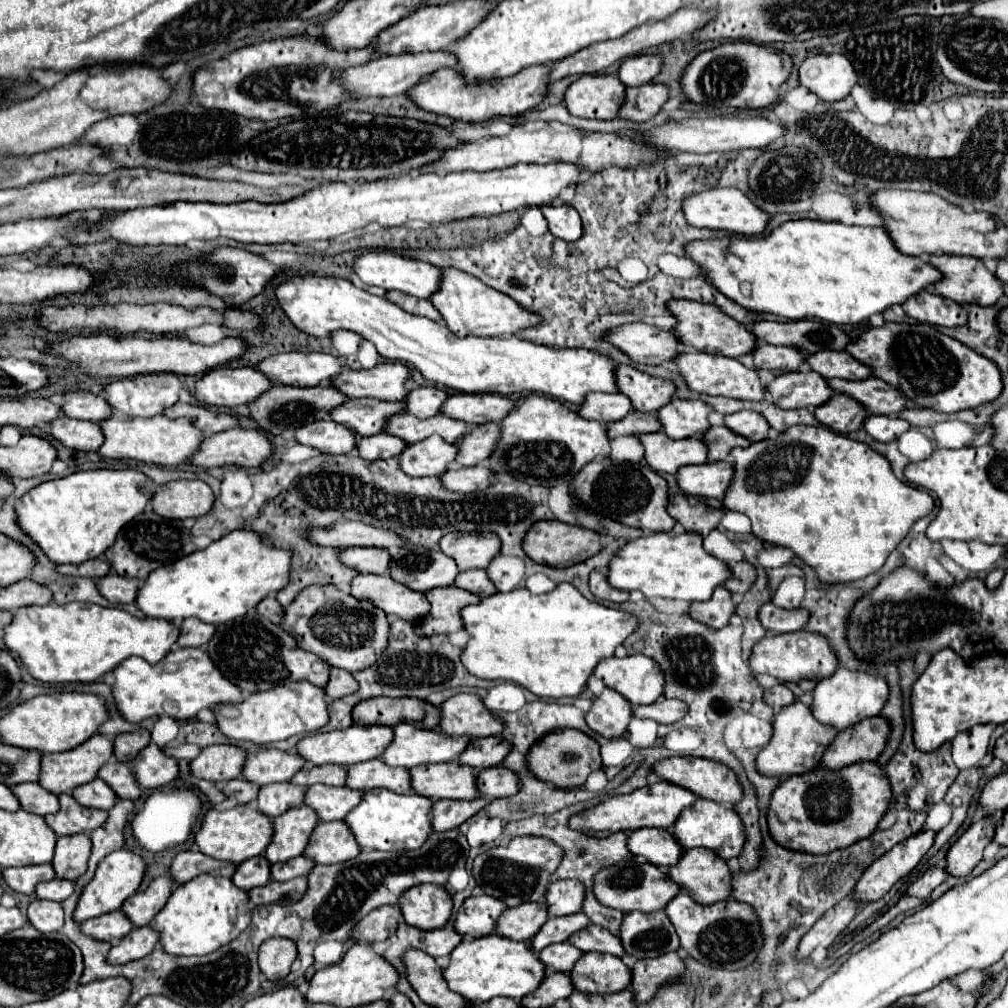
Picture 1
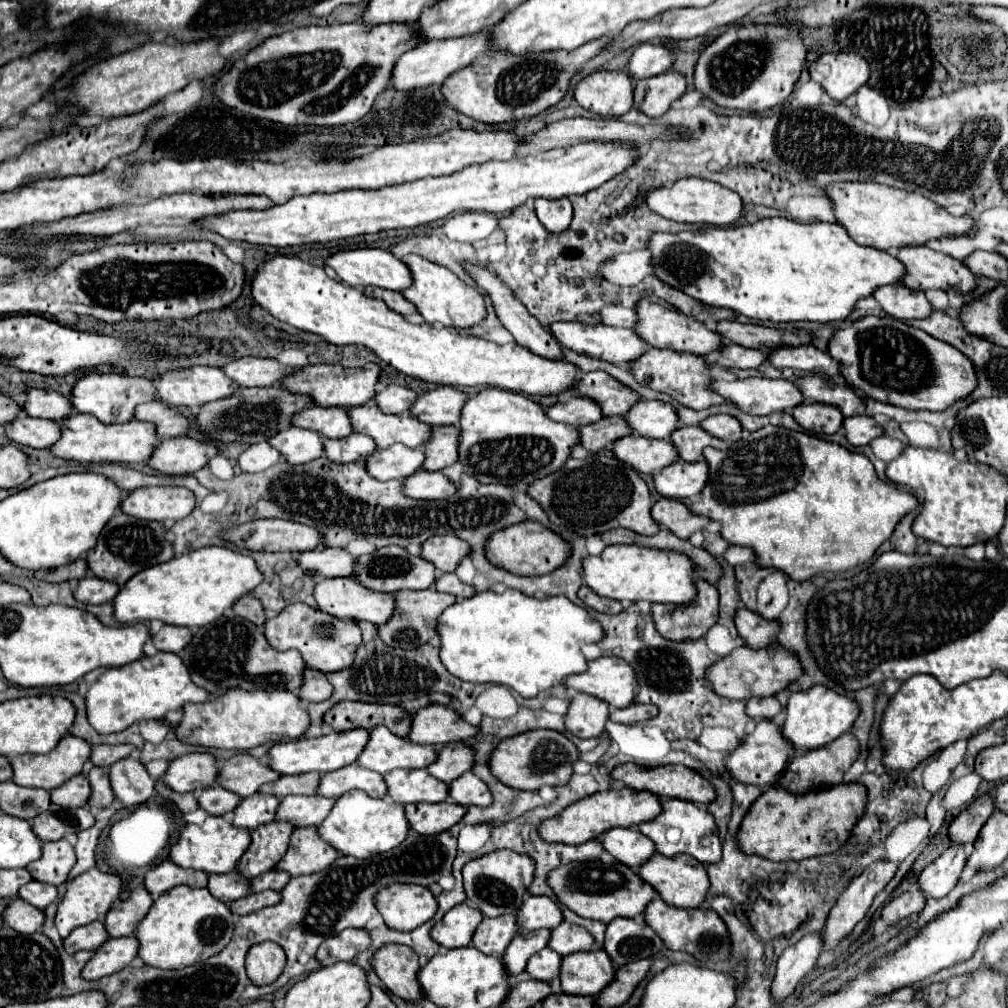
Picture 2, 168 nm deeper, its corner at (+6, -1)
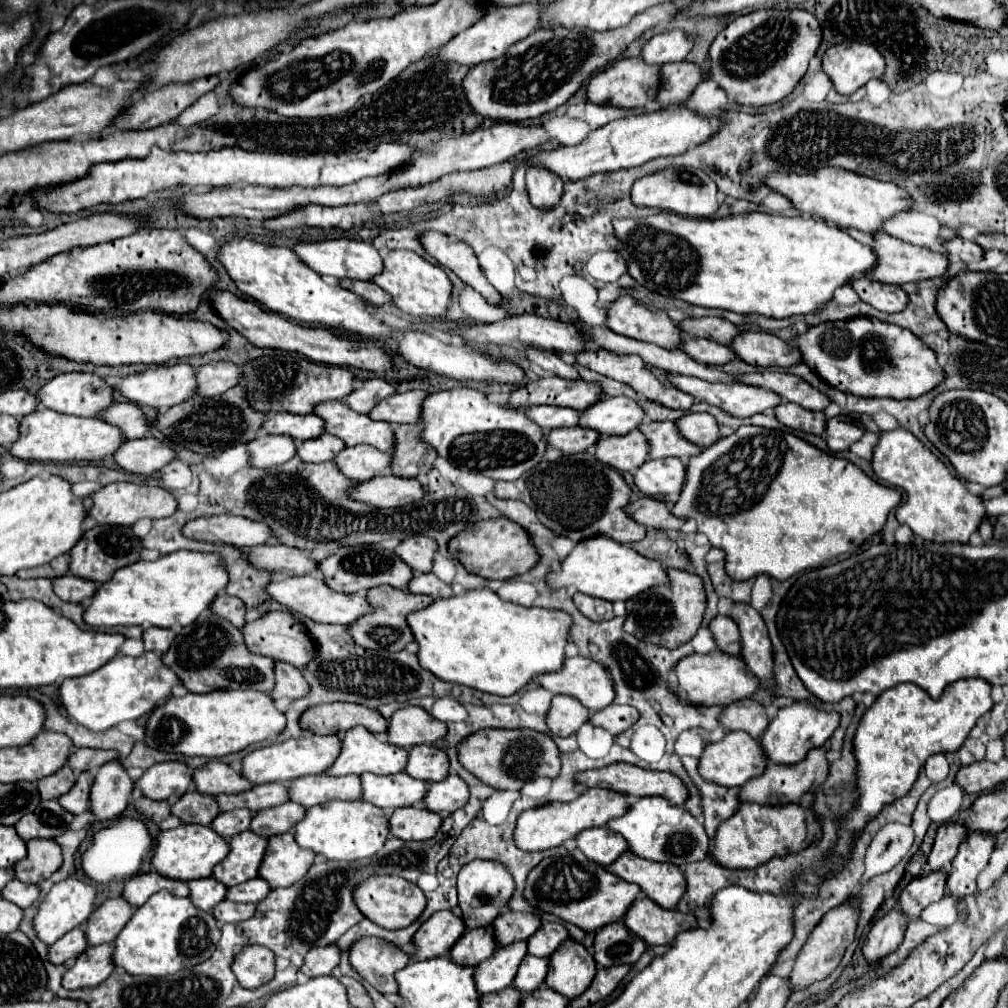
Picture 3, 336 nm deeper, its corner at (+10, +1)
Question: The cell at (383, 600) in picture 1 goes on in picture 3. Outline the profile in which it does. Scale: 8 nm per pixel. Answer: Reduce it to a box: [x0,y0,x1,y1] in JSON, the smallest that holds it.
[265,574,369,624]

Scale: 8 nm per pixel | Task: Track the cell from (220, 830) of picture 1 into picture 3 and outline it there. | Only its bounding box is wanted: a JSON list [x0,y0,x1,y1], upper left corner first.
[151,824,229,882]

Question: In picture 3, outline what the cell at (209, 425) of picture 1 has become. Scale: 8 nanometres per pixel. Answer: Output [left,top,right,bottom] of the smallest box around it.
[99,402,149,438]

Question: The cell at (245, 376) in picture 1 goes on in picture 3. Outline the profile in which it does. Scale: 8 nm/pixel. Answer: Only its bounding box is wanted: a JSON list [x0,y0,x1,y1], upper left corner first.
[117,364,197,413]

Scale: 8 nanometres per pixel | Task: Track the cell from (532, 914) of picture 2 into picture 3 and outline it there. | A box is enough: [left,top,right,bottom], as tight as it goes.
[493,910,541,946]

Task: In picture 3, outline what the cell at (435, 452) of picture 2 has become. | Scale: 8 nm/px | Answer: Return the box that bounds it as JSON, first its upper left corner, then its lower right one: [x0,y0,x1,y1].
[391,424,437,478]

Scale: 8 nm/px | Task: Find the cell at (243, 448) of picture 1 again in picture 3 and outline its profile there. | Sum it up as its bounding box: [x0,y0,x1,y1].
[113,438,175,476]

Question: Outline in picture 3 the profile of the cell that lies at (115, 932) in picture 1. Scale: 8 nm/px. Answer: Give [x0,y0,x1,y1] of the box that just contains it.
[47,928,87,964]

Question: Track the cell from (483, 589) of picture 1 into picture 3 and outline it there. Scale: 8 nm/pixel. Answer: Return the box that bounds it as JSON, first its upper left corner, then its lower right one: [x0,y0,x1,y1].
[407,572,453,598]

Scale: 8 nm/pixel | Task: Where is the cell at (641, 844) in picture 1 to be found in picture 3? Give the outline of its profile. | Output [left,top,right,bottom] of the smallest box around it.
[575,828,625,866]

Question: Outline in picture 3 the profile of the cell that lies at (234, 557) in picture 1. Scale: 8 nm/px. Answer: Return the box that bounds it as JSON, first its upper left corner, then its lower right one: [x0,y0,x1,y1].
[83,552,229,628]

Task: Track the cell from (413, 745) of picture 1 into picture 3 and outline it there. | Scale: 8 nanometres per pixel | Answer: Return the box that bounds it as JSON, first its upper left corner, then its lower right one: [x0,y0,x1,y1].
[325,726,407,776]

